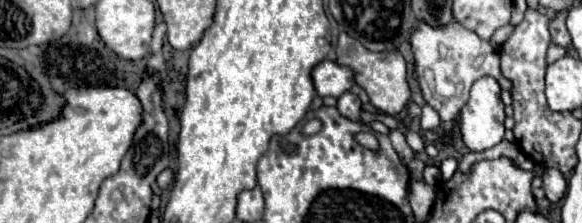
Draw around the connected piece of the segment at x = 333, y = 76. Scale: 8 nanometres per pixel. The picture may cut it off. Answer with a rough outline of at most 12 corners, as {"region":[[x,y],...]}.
{"region":[[329,60],[313,68],[321,98],[339,98],[353,86],[353,72]]}

